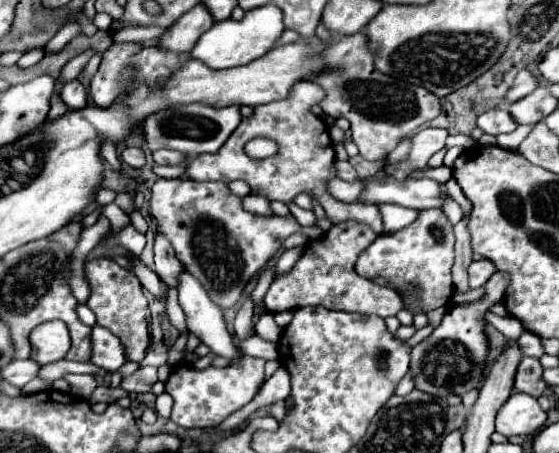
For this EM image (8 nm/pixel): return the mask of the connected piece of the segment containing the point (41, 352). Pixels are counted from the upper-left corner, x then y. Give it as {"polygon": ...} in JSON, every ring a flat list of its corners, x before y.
{"polygon":[[48,321,38,325,30,333,32,343,32,359,40,365,54,363,66,357,70,349,70,333,66,329,66,323,62,321]]}

